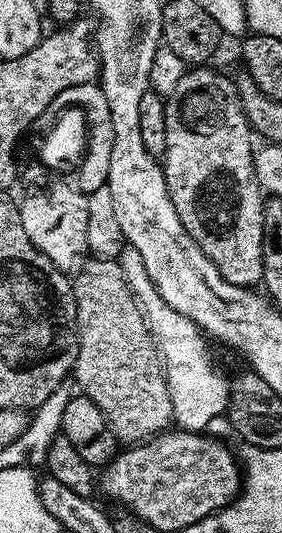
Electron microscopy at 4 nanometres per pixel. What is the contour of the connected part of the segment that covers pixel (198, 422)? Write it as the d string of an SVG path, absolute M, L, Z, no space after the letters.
M128 243L121 249L120 255L123 279L127 279L129 289L137 298L142 313L145 315L149 332L159 350L163 362L165 382L171 395L173 420L180 428L199 433L208 430L211 419L222 416L229 404L229 381L213 366L213 357L205 350L206 338L197 324L167 307L151 279L147 267L143 267L143 255L135 251Z

